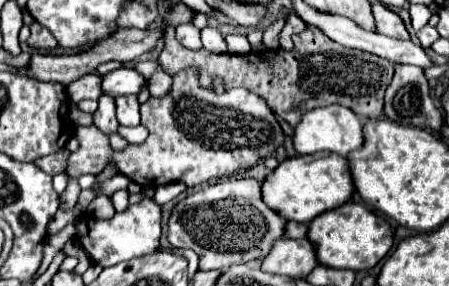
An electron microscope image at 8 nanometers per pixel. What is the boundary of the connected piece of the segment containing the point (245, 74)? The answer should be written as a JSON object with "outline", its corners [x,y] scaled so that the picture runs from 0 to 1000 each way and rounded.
{"outline":[[[372,94],[367,164],[350,206],[359,241],[376,262],[390,262],[412,241],[434,241],[443,262],[443,297],[474,311],[474,283],[488,269],[501,318],[519,304],[541,304],[577,339],[586,339],[599,381],[635,416],[644,437],[670,416],[670,402],[702,374],[724,367],[764,367],[777,374],[804,416],[835,416],[853,395],[853,325],[871,290],[875,227],[862,206],[840,192],[773,171],[719,122],[706,94],[684,94],[657,129],[653,178],[595,171],[581,185],[514,192],[514,185],[470,185],[470,178],[416,178],[390,136],[390,94]]]}

